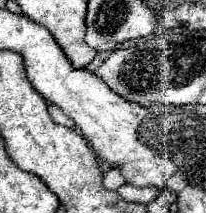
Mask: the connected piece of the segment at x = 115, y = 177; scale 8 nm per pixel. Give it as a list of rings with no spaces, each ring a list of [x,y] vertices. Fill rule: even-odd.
[[[110,169],[106,175],[104,175],[104,187],[106,189],[118,189],[120,185],[124,185],[124,177],[120,173],[120,169]]]

